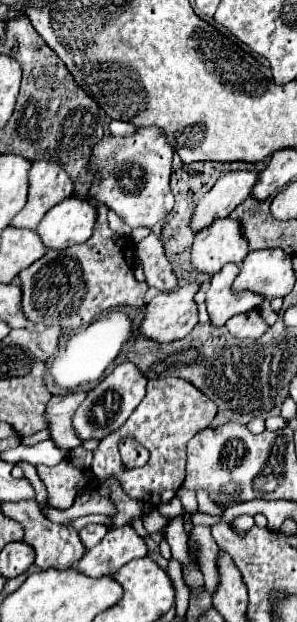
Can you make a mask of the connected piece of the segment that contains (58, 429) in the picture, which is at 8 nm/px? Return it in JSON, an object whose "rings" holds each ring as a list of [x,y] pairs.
{"rings":[[[71,392],[65,396],[53,396],[47,406],[47,416],[51,422],[51,440],[63,450],[73,450],[81,446],[81,438],[73,428],[73,416],[85,398],[87,392]]]}

